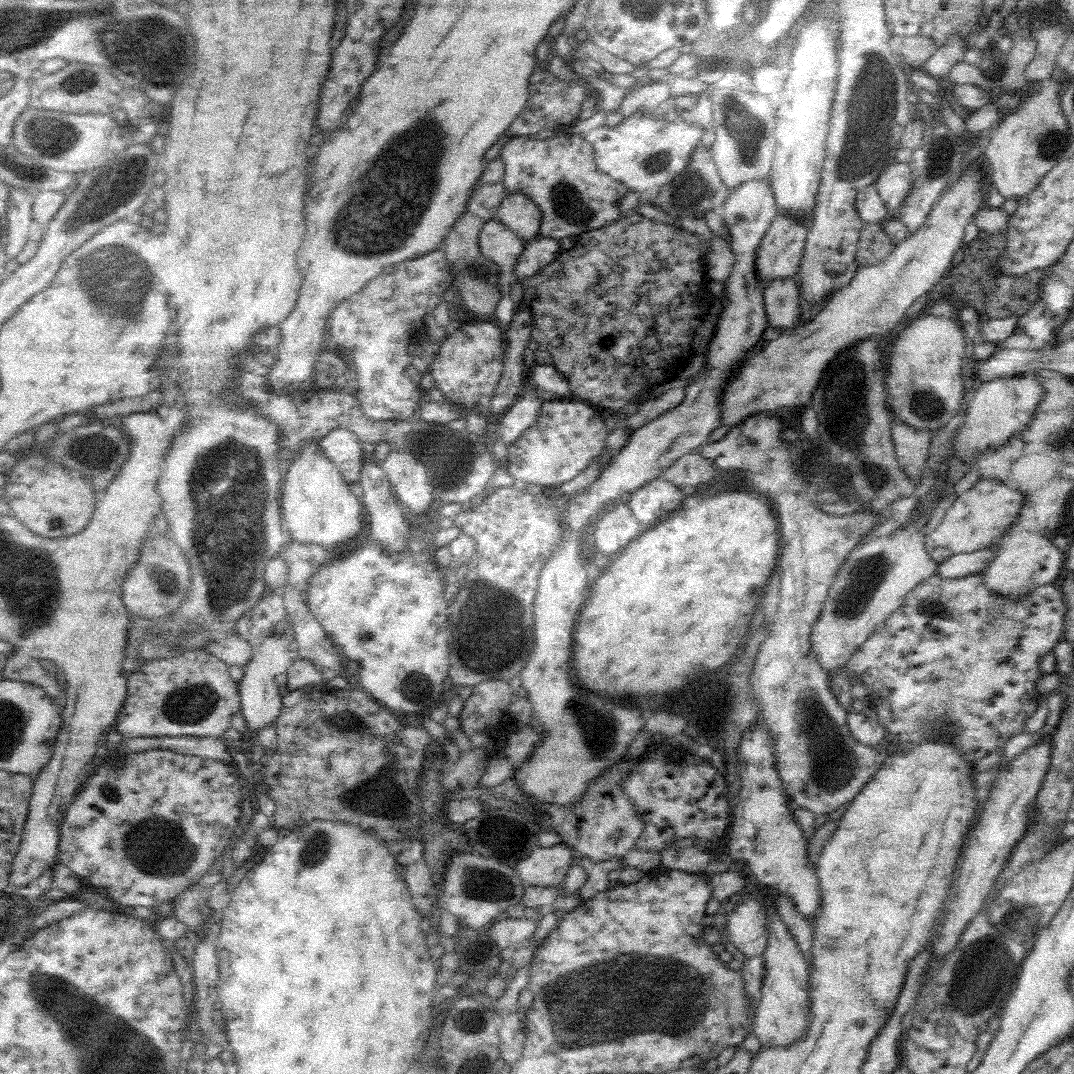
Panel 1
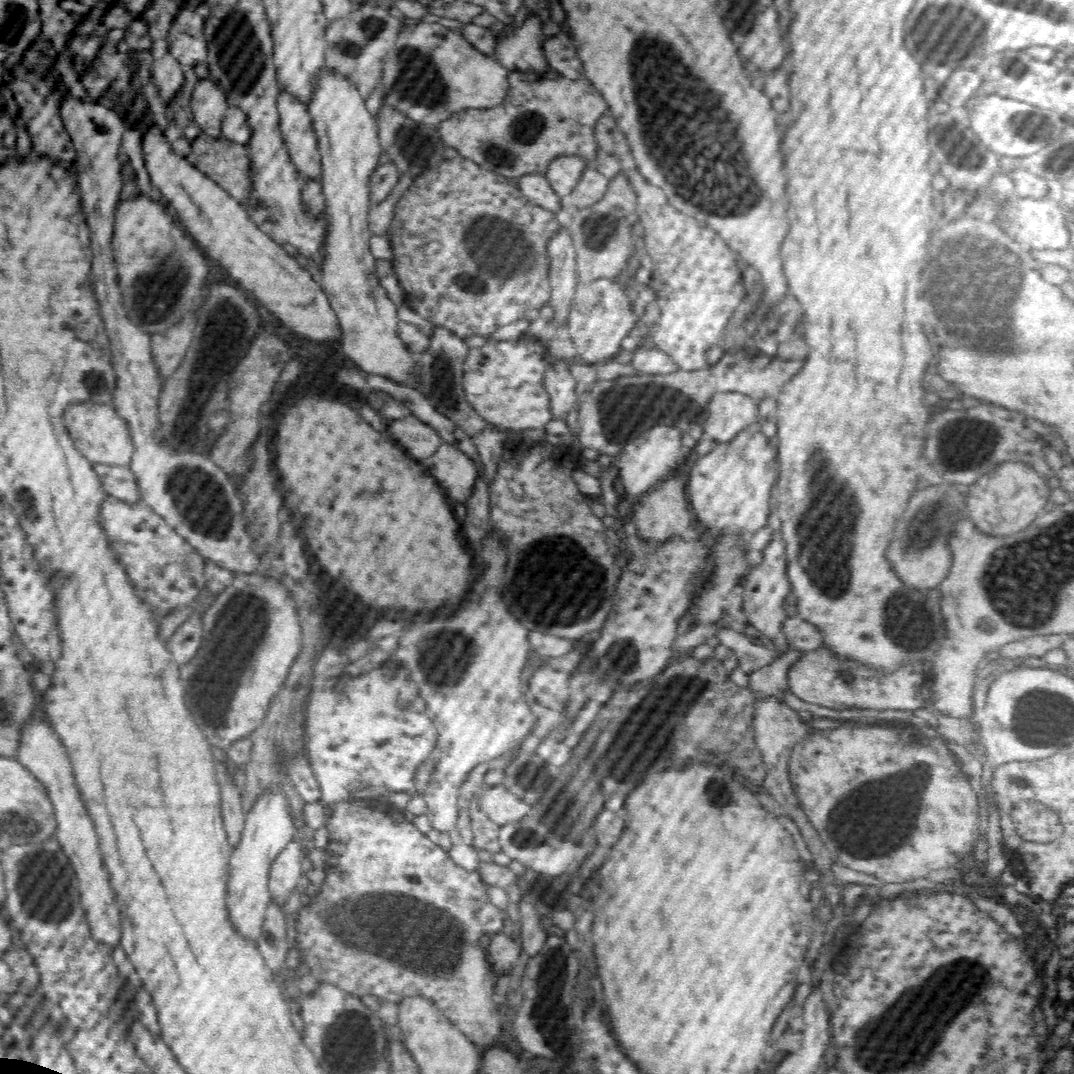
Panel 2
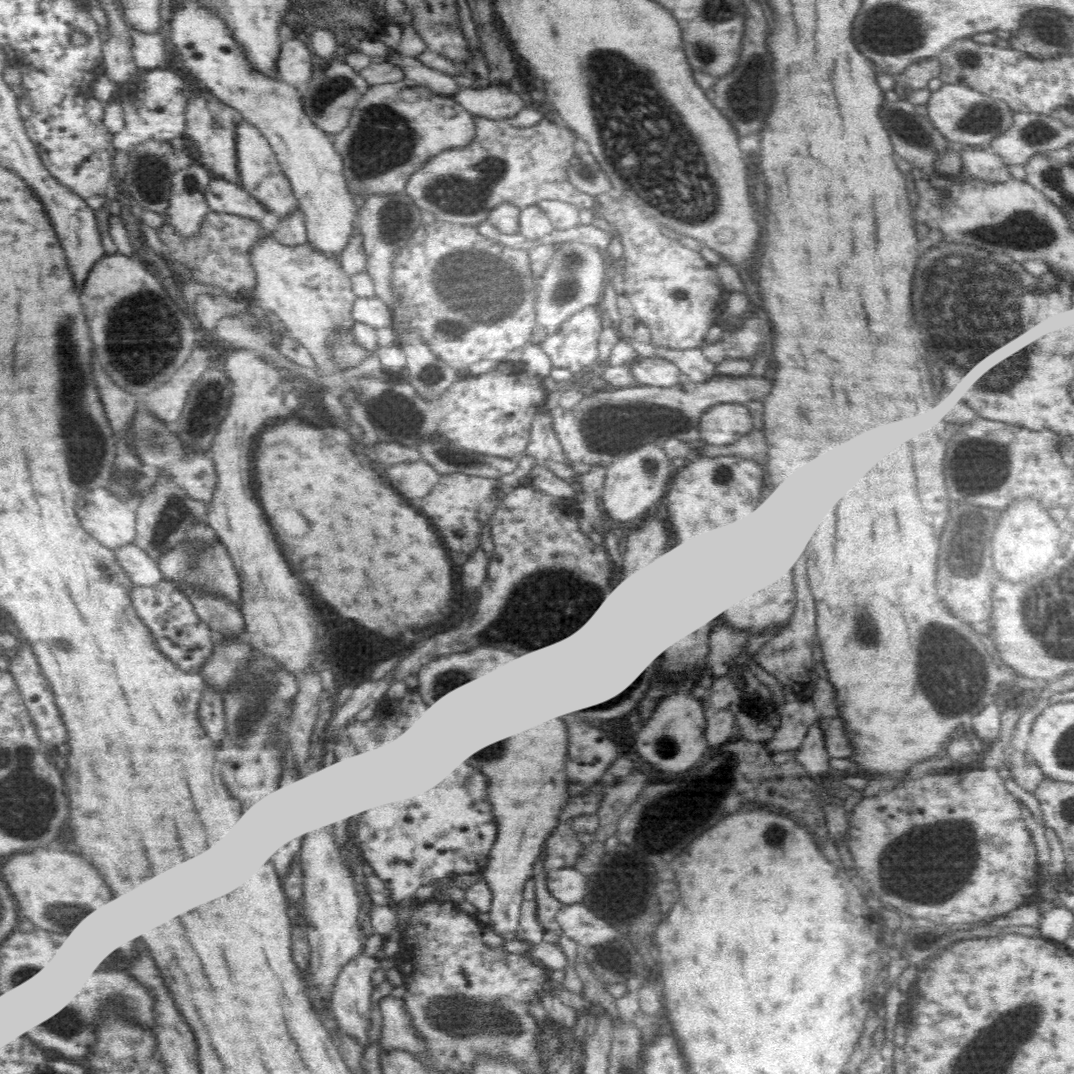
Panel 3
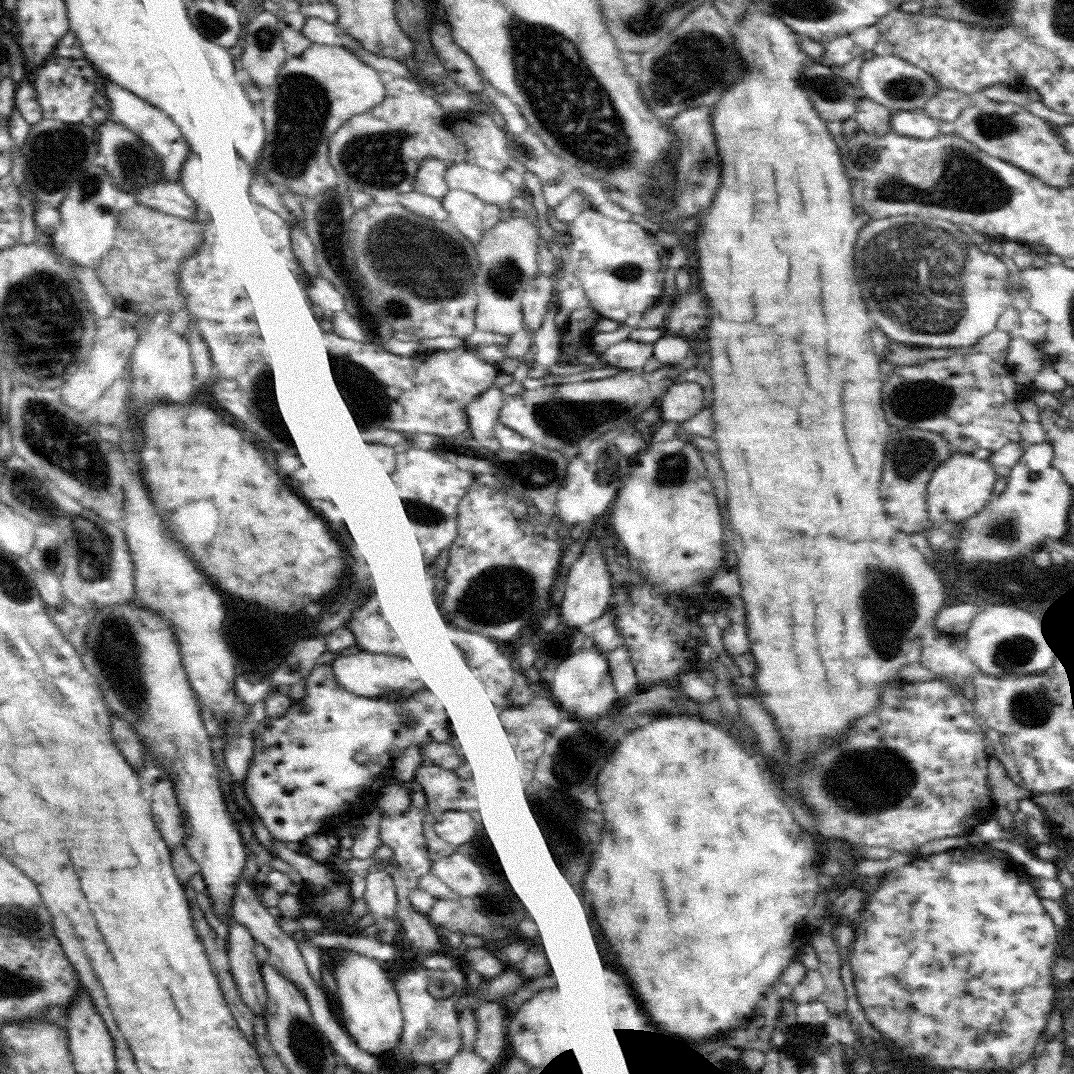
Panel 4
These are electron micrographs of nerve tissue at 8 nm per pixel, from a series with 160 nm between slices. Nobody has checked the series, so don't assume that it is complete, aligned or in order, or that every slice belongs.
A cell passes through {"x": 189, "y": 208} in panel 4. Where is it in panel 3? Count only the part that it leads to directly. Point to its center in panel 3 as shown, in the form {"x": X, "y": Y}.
{"x": 225, "y": 198}

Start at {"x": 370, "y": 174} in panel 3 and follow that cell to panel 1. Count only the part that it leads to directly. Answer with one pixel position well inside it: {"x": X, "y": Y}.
{"x": 643, "y": 152}

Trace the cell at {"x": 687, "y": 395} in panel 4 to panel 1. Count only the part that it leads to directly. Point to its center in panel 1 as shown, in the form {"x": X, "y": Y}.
{"x": 341, "y": 450}

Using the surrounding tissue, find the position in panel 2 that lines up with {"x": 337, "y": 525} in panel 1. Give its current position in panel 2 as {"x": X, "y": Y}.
{"x": 724, "y": 487}

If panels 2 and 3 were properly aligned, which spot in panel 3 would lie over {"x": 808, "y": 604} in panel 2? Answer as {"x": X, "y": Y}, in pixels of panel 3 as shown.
{"x": 848, "y": 661}

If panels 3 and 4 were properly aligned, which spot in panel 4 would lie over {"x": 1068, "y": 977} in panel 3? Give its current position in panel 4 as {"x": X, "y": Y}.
{"x": 1017, "y": 894}

